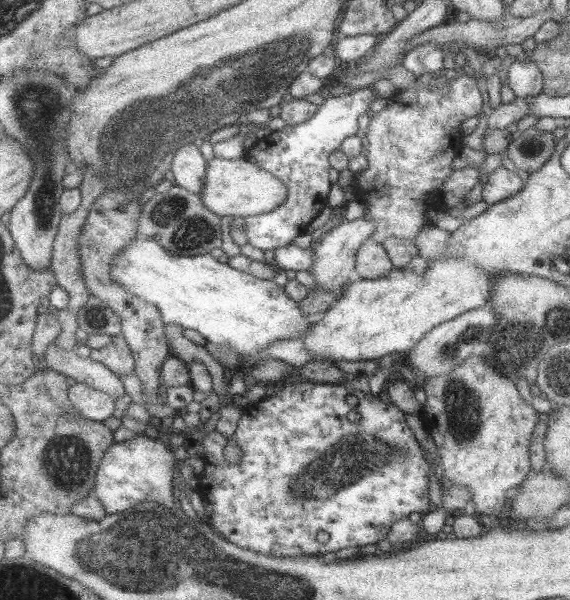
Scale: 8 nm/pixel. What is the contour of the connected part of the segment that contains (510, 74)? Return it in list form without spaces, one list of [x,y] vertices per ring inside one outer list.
[[[532,59],[513,61],[507,72],[506,82],[514,94],[521,98],[540,95],[544,86],[543,74]]]

